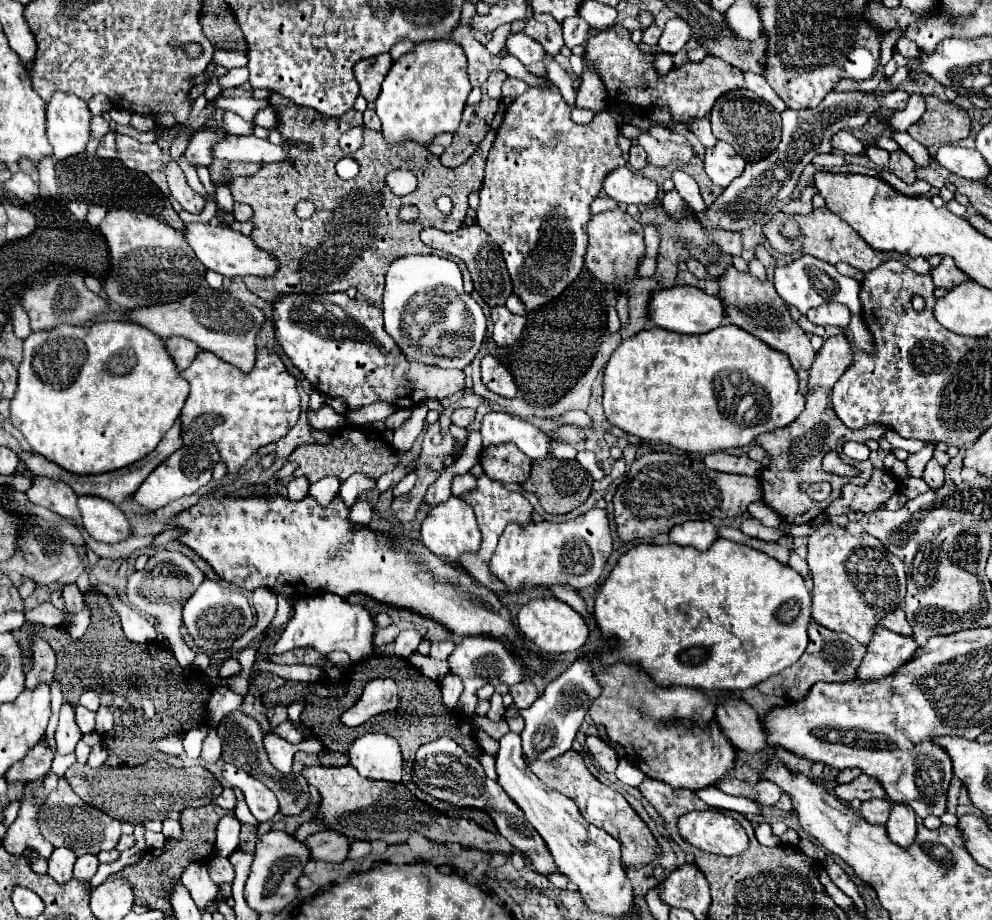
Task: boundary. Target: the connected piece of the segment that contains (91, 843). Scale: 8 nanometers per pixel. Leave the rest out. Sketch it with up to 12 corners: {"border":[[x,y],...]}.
{"border":[[66,778],[38,812],[40,834],[78,856],[112,850],[120,822]]}

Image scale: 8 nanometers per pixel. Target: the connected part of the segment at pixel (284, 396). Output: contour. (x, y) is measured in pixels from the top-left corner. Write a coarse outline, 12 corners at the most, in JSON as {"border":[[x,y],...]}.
{"border":[[270,348],[248,374],[202,350],[180,376],[182,438],[226,474],[298,420],[296,378]]}

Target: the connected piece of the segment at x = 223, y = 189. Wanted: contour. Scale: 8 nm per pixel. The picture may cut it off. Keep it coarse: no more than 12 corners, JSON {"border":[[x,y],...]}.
{"border":[[230,186],[216,188],[222,214],[232,212],[234,198]]}

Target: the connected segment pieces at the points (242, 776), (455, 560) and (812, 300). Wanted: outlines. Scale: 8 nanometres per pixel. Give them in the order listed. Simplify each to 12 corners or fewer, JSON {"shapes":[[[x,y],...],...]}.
{"shapes":[[[226,764],[222,776],[244,792],[260,822],[278,812],[276,796],[244,770]],[[450,496],[422,522],[422,540],[450,566],[482,542],[474,510]],[[808,254],[776,266],[780,298],[802,314],[826,302],[862,312],[860,284]]]}

